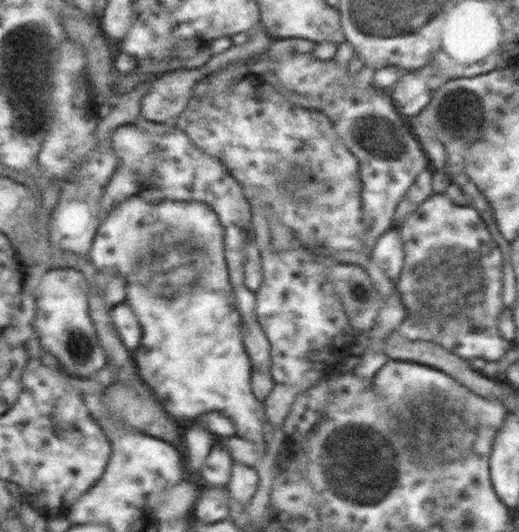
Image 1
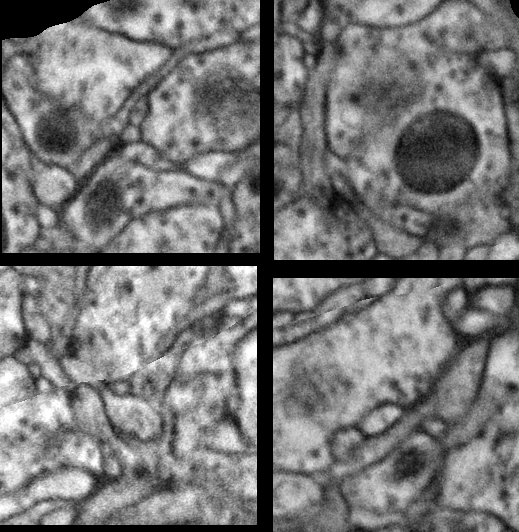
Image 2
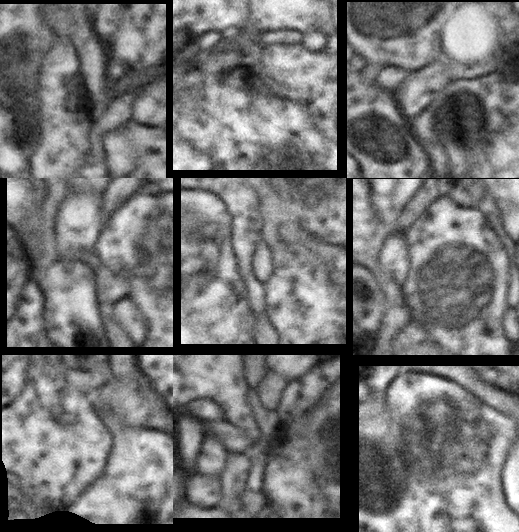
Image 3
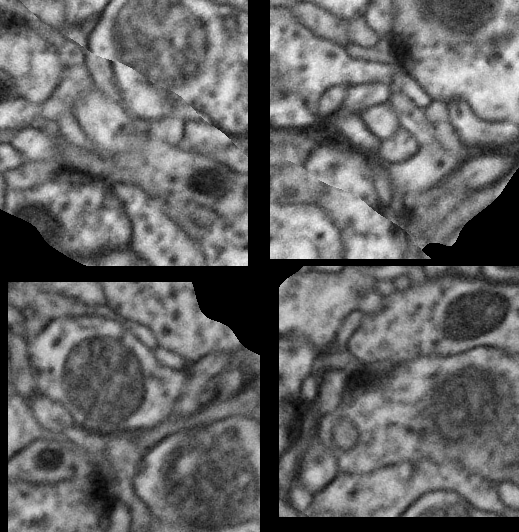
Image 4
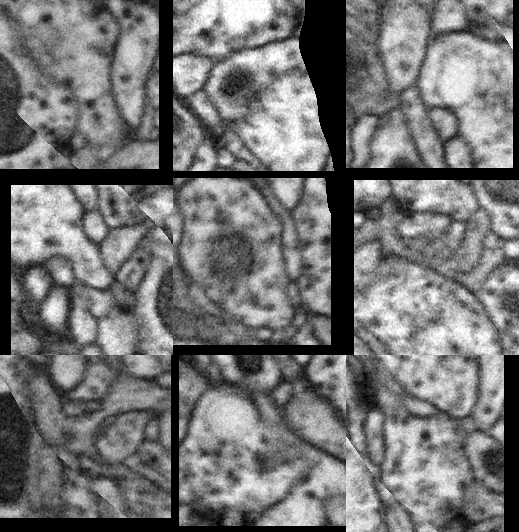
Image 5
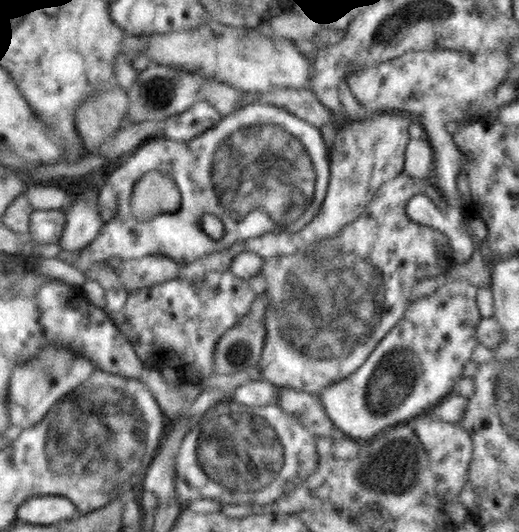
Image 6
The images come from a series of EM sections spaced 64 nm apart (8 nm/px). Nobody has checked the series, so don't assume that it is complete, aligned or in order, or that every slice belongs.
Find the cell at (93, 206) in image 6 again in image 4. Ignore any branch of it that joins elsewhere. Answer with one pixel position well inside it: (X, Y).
(358, 98)

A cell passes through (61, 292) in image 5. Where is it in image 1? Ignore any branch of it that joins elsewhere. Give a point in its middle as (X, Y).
(217, 470)

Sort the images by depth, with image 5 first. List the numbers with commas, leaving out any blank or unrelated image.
5, 2, 1, 3, 4, 6

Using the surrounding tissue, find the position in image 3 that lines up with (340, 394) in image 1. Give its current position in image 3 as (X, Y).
(333, 380)

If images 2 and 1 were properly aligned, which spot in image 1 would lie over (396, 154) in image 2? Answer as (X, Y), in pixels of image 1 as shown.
(367, 424)

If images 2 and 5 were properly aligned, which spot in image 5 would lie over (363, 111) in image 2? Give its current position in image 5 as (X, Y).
(32, 24)

